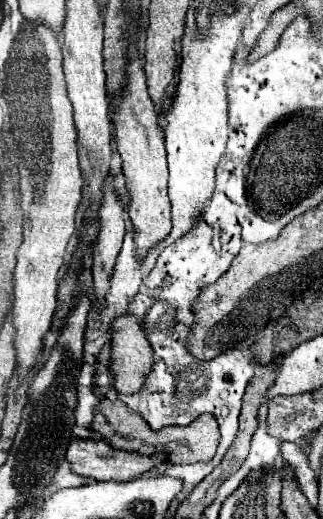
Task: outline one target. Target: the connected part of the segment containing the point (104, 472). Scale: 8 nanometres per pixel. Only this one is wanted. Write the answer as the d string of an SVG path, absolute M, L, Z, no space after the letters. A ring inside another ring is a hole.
M73 440L69 444L69 450L65 454L65 458L73 464L73 472L85 476L85 478L93 478L93 480L133 480L139 478L143 474L149 474L153 468L157 468L159 464L165 464L169 458L165 458L165 454L137 454L137 452L129 452L129 450L113 450L107 442L103 440Z

